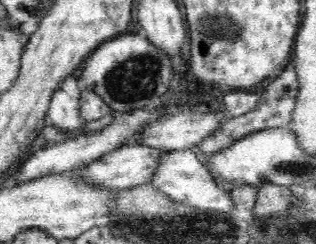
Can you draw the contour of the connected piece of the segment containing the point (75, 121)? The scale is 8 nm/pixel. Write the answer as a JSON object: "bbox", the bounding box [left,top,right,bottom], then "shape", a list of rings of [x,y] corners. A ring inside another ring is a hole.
{"bbox":[47,77,88,138],"shape":[[[68,77],[60,89],[54,93],[47,115],[48,123],[59,133],[76,138],[86,133],[88,120],[82,116],[80,81],[76,77]]]}

